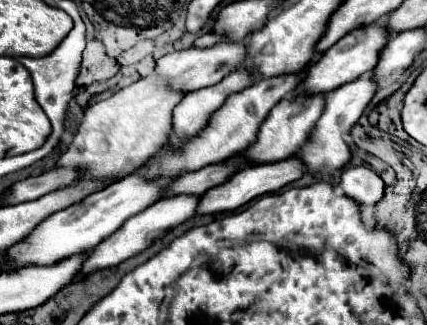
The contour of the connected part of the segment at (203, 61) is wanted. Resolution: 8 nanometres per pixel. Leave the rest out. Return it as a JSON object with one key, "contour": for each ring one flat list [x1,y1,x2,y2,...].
{"contour":[[223,41,219,45,213,45,213,47,203,47,203,49,191,47,191,49,185,49,185,51,175,51,171,55,165,55,165,57,161,57,157,61,155,73,161,75,161,77,171,79,171,83,177,89,195,91,195,89,201,89,201,87,219,83,225,75,229,75,237,67,241,67,245,59,247,59,245,43,227,43,227,41]]}

